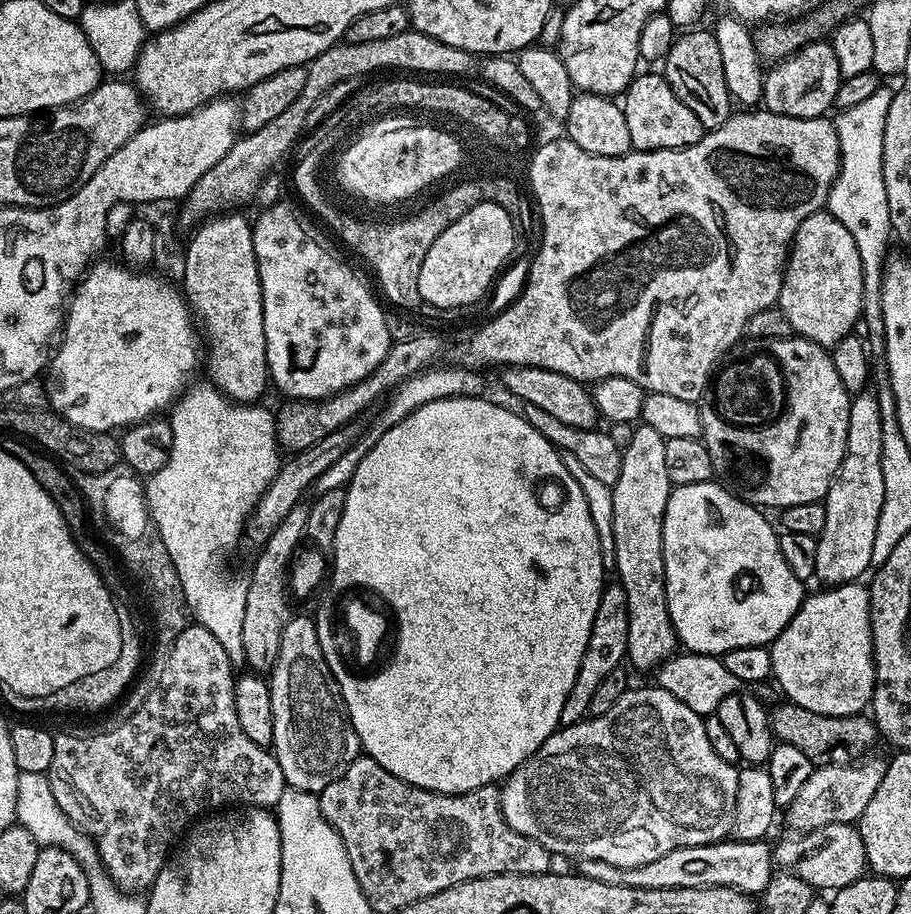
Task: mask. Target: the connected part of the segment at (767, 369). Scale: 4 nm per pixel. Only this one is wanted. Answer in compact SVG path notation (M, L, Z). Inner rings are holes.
M767 354L748 356L745 360L726 364L719 369L714 380L714 407L720 413L720 417L737 428L758 428L777 420L786 407L784 374L779 364Z

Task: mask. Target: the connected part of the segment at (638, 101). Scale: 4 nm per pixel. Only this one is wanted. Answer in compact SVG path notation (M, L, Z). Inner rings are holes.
M637 75L622 96L622 107L626 114L626 127L630 130L630 142L638 152L653 152L654 150L670 150L685 148L703 138L705 129L698 122L698 114L674 94L663 75Z

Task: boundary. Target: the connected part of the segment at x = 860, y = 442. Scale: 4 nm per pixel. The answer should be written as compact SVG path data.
M871 390L857 392L849 399L850 422L846 430L846 450L844 461L832 480L828 495L822 503L826 510L826 526L822 526L817 539L818 566L815 579L824 586L834 584L850 584L861 579L860 576L867 568L873 567L872 555L874 554L874 534L878 531L878 514L882 514L882 442L886 438L884 432L884 412L880 409L880 400Z

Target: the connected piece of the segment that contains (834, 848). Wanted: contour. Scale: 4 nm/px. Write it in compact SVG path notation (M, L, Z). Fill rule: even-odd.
M831 824L813 832L788 834L785 840L778 841L776 864L777 869L795 872L798 878L805 880L814 890L820 888L835 890L850 886L850 882L865 875L868 859L859 827L851 824Z

